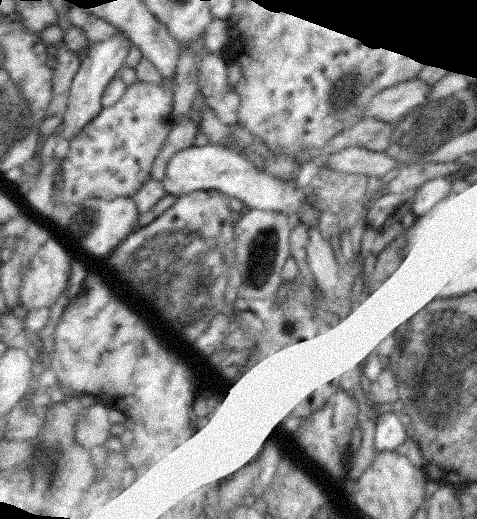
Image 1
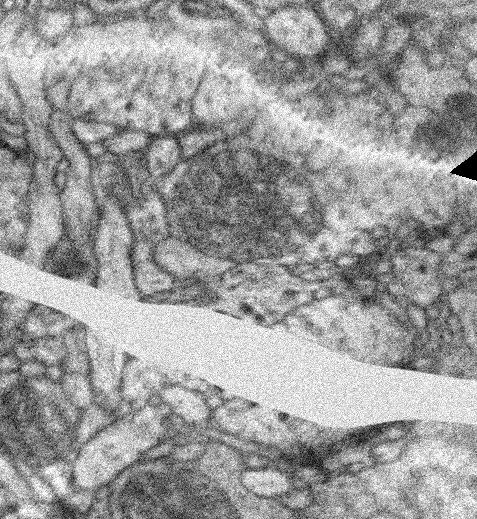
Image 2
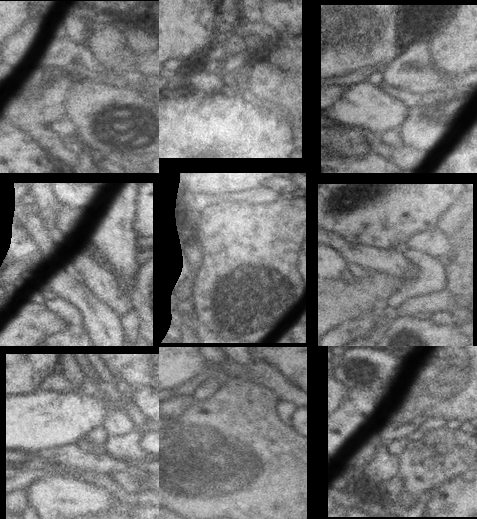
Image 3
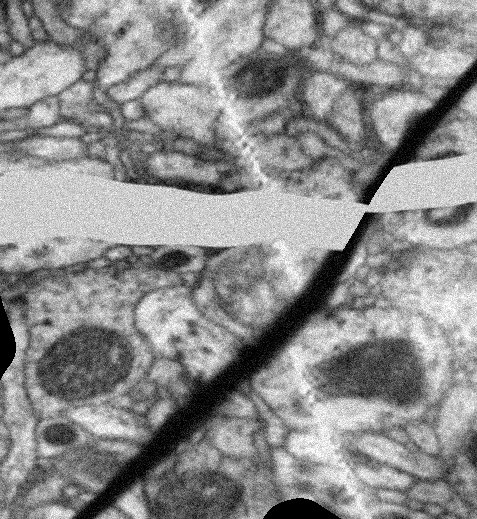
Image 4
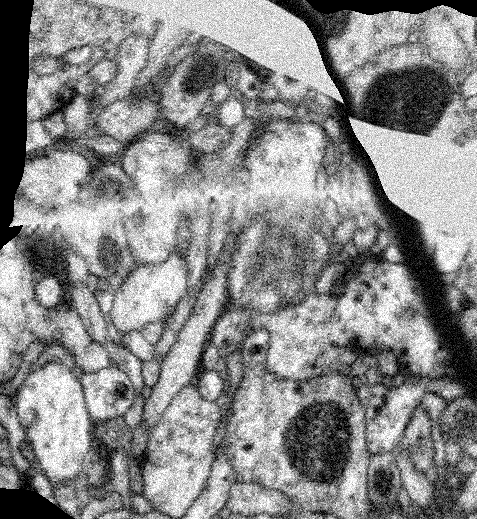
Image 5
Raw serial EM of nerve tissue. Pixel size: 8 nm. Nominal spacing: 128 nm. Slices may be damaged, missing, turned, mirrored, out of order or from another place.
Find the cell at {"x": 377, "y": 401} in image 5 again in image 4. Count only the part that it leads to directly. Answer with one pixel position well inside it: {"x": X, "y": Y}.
{"x": 105, "y": 423}

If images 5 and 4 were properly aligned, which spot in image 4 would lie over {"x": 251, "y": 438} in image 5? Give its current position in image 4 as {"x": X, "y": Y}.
{"x": 74, "y": 303}

